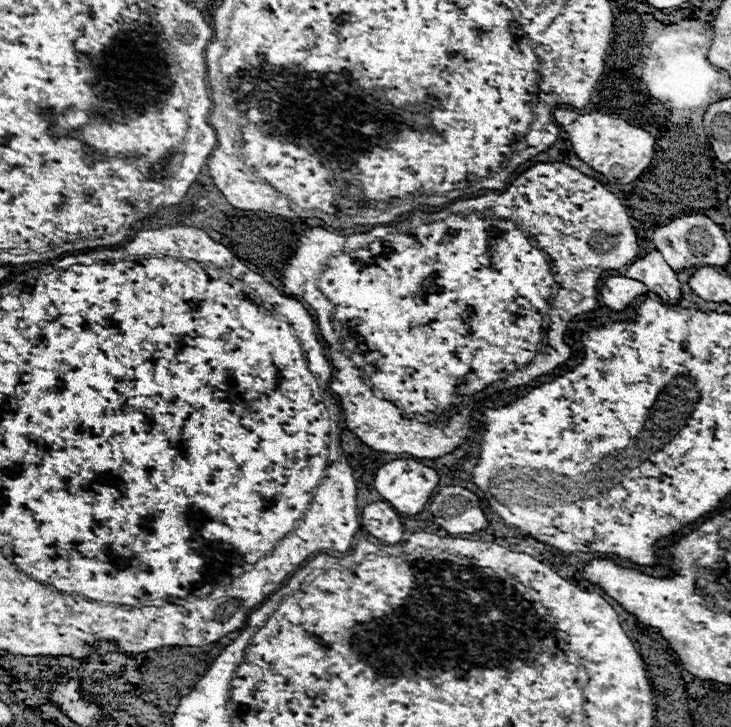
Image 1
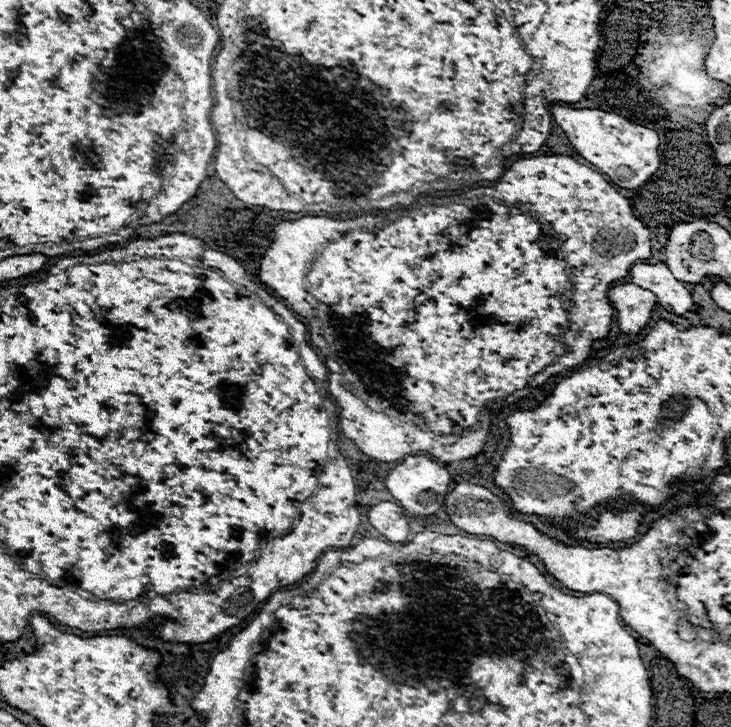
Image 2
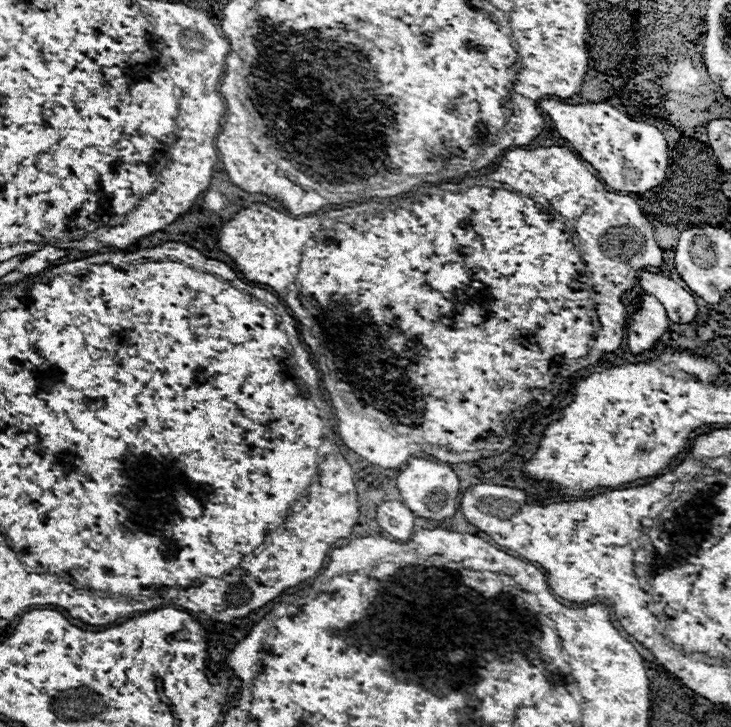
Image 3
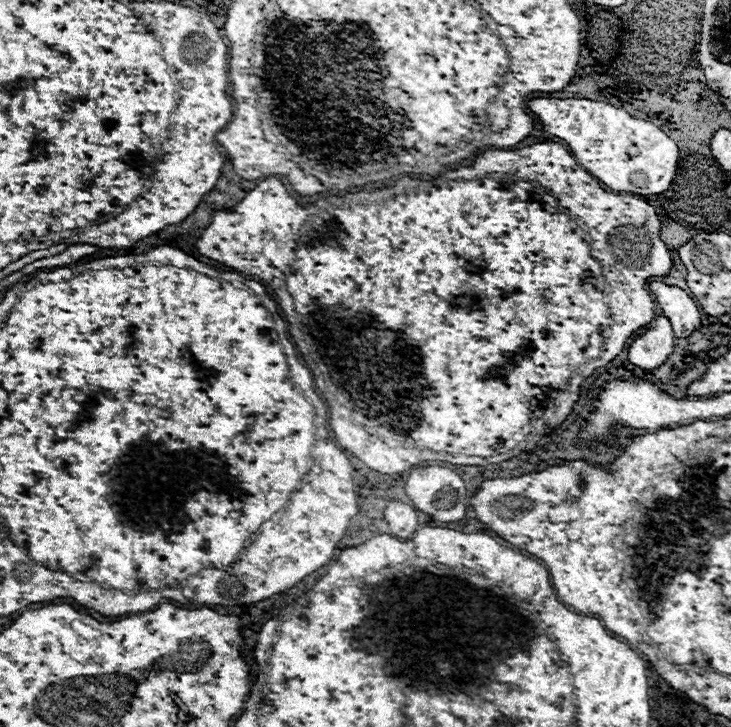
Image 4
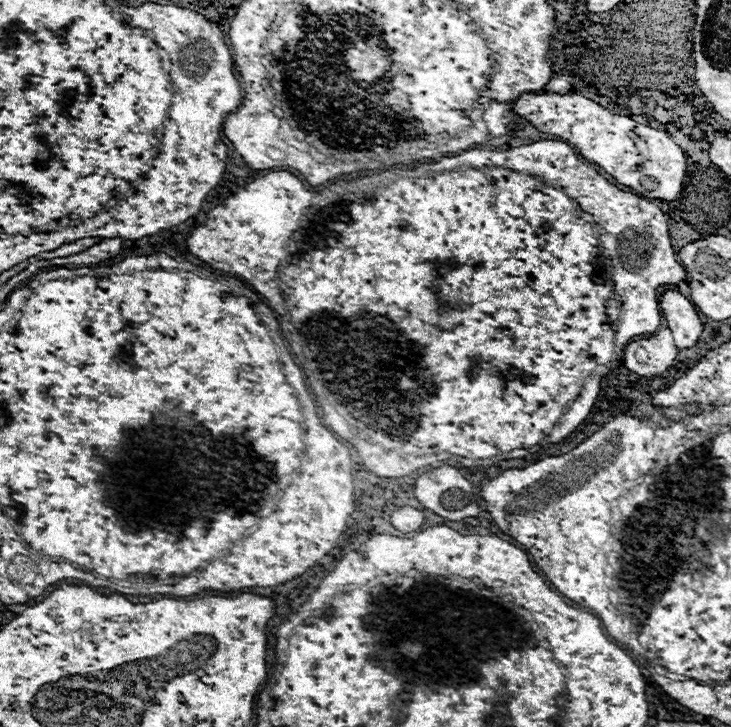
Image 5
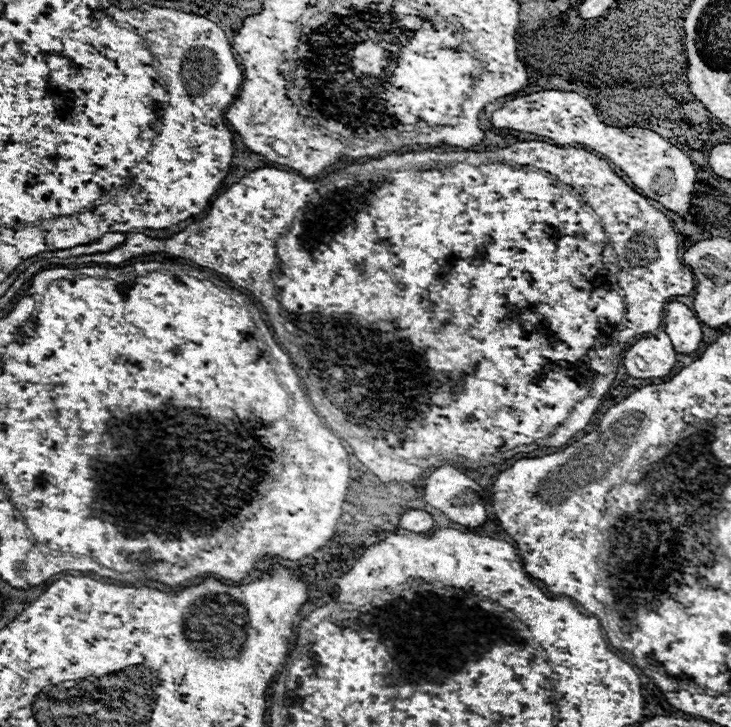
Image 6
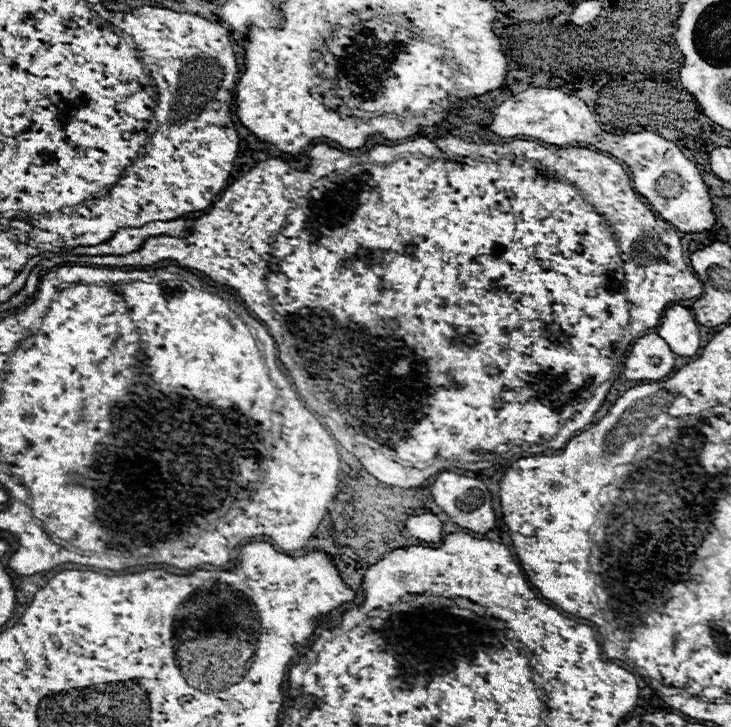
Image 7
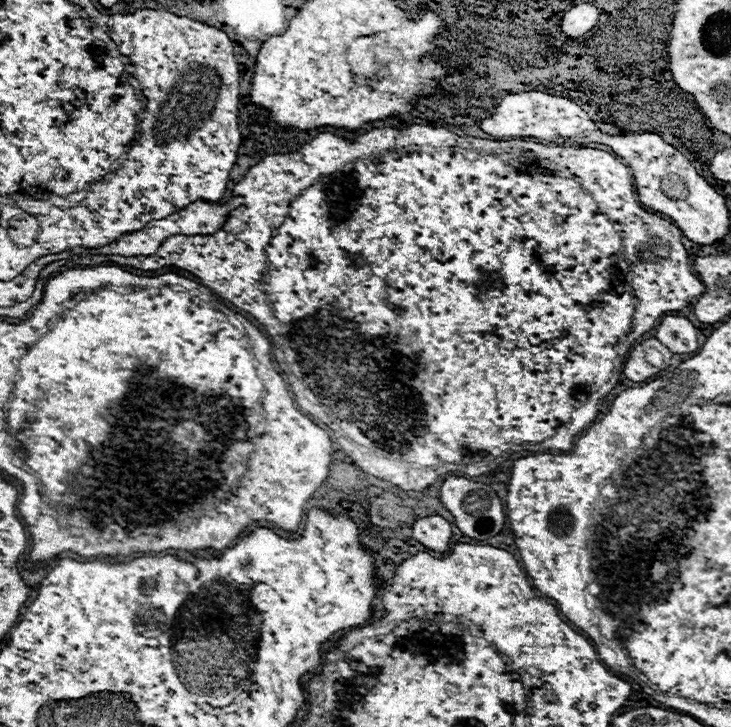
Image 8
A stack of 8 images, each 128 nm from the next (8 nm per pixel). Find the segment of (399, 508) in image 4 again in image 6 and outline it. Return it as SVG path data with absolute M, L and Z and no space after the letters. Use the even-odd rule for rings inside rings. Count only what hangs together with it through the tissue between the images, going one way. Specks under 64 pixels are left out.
M408 510L400 516L400 528L404 530L410 530L410 532L416 532L416 534L426 534L432 526L434 526L434 520L428 512L422 512L422 510Z

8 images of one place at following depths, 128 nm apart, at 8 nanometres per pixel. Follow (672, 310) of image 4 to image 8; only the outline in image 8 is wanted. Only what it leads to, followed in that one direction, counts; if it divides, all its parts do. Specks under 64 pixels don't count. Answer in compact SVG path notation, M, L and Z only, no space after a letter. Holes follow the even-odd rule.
M664 316L656 330L656 338L674 354L690 354L698 350L696 328L684 316Z

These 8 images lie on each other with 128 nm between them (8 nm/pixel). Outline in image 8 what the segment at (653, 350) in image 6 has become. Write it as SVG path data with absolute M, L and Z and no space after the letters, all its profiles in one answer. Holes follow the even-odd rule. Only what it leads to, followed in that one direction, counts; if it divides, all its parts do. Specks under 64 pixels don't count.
M648 338L648 340L644 340L642 344L638 344L638 346L632 348L632 352L630 352L630 356L628 356L628 360L624 362L624 368L622 368L624 378L628 378L628 380L632 380L632 382L644 382L644 380L656 376L658 372L662 372L660 368L654 368L654 366L650 366L650 364L646 362L646 358L644 358L644 350L646 350L646 348L656 348L656 350L660 350L660 352L664 354L664 358L666 358L666 364L668 364L670 358L672 358L672 352L670 352L668 348L664 348L664 344L662 344L660 340Z

